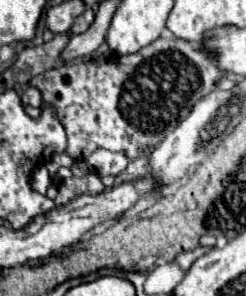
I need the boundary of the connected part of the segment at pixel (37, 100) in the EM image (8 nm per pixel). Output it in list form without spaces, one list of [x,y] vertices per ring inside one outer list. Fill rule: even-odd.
[[[27,87],[27,91],[23,91],[23,95],[21,95],[21,101],[23,101],[23,105],[41,107],[41,101],[43,101],[43,97],[41,97],[39,89],[35,89],[35,87]]]

